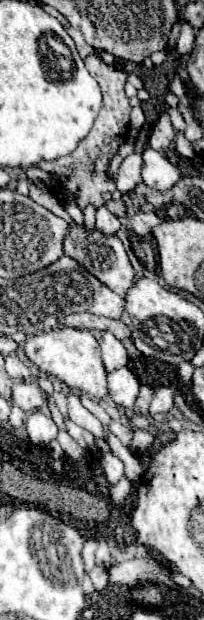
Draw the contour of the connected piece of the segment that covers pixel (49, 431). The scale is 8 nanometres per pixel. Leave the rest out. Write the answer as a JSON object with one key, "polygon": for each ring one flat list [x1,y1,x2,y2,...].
{"polygon":[[46,410,30,412,28,418,26,418,26,430,28,430,30,442,36,444,36,446,50,444,58,434,56,424,54,424,54,420,50,418,50,414]]}

